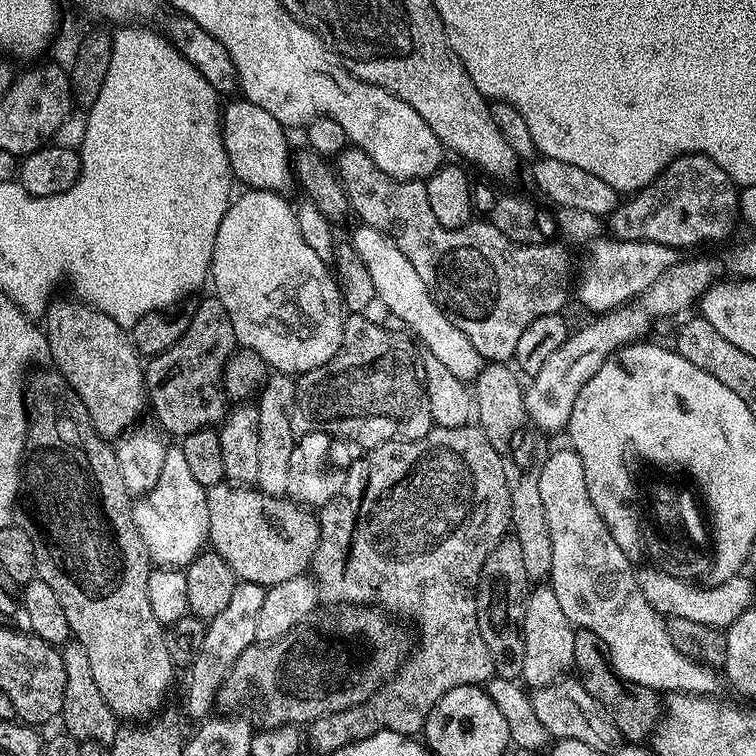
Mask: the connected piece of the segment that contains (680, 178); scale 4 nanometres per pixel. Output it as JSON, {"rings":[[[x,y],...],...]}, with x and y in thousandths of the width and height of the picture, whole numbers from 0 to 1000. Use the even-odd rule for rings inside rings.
{"rings":[[[914,201],[886,214],[852,249],[829,263],[803,287],[803,304],[816,317],[880,320],[888,307],[968,307],[979,284],[976,246],[939,209]]]}

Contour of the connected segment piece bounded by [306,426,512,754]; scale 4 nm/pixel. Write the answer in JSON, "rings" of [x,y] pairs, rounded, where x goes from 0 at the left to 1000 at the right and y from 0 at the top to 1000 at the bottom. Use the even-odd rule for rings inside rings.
{"rings":[[[632,563],[573,565],[558,579],[501,587],[483,603],[476,620],[456,634],[455,649],[422,673],[423,716],[411,755],[430,795],[507,802],[525,816],[546,820],[561,835],[562,847],[556,864],[536,872],[528,890],[484,930],[413,954],[406,978],[409,974],[429,997],[452,992],[499,966],[549,975],[560,970],[566,946],[591,915],[618,905],[644,906],[653,893],[653,876],[632,828],[630,776],[648,728],[677,697],[675,643],[669,643],[659,595],[648,590],[648,579]]]}

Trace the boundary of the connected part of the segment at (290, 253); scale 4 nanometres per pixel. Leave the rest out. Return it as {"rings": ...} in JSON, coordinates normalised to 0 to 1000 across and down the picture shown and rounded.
{"rings":[[[335,249],[323,251],[323,255],[316,259],[317,255],[303,269],[299,283],[294,288],[294,299],[288,299],[288,310],[283,315],[278,376],[286,380],[286,386],[283,386],[284,396],[291,397],[294,405],[299,405],[299,415],[304,415],[304,431],[310,431],[313,456],[340,466],[353,479],[356,488],[364,489],[370,495],[396,495],[415,489],[421,484],[437,479],[437,474],[442,474],[442,468],[452,452],[458,409],[455,397],[450,393],[450,380],[444,377],[444,366],[437,358],[435,351],[426,341],[421,341],[419,336],[415,336],[415,331],[399,315],[399,308],[392,292],[390,274],[385,269],[381,271],[381,265],[376,261],[376,257],[353,254],[351,249]]]}

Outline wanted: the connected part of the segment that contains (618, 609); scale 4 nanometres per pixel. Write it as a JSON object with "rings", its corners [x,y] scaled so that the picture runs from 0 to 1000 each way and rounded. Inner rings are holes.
{"rings":[[[755,590],[745,591],[737,598],[735,594],[726,597],[717,616],[717,632],[712,632],[717,671],[722,673],[722,690],[728,690],[728,718],[733,721],[728,776],[738,790],[738,802],[743,802],[749,817],[754,817],[758,828],[780,833],[799,851],[811,889],[832,906],[847,905],[873,918],[910,915],[914,921],[935,922],[947,918],[954,899],[948,885],[935,884],[933,878],[918,876],[892,860],[892,849],[886,849],[880,816],[872,815],[865,802],[854,796],[841,769],[837,742],[823,728],[823,722],[812,717],[802,690],[796,690],[796,680],[791,680],[786,664],[780,664],[780,652],[775,649],[775,622],[770,622],[770,606],[765,606]]]}

